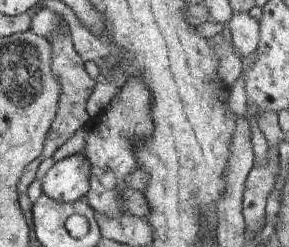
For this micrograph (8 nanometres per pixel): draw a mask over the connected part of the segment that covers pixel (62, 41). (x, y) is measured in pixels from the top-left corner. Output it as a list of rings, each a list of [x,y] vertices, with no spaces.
[[[65,23],[57,27],[57,32],[50,32],[45,38],[51,49],[51,72],[55,74],[55,80],[60,86],[57,108],[49,130],[46,132],[40,155],[35,157],[34,161],[26,165],[24,171],[20,174],[19,182],[17,183],[18,194],[26,193],[26,188],[30,185],[30,182],[35,179],[34,173],[36,173],[36,169],[38,165],[40,165],[40,162],[44,161],[47,157],[52,157],[54,151],[65,141],[68,141],[78,128],[84,127],[89,118],[89,115],[87,115],[84,110],[84,104],[95,85],[95,81],[90,79],[84,70],[82,58],[74,51],[71,33]]]

